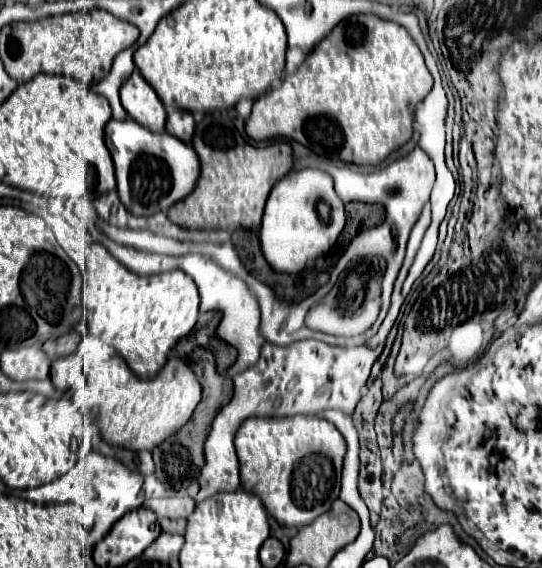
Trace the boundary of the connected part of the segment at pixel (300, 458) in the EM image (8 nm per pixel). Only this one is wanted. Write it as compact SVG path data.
M289 416L289 418L247 418L237 436L235 450L241 466L241 488L261 498L265 512L281 526L305 526L331 508L333 498L339 494L341 466L345 456L345 440L341 432L327 420L315 416Z

